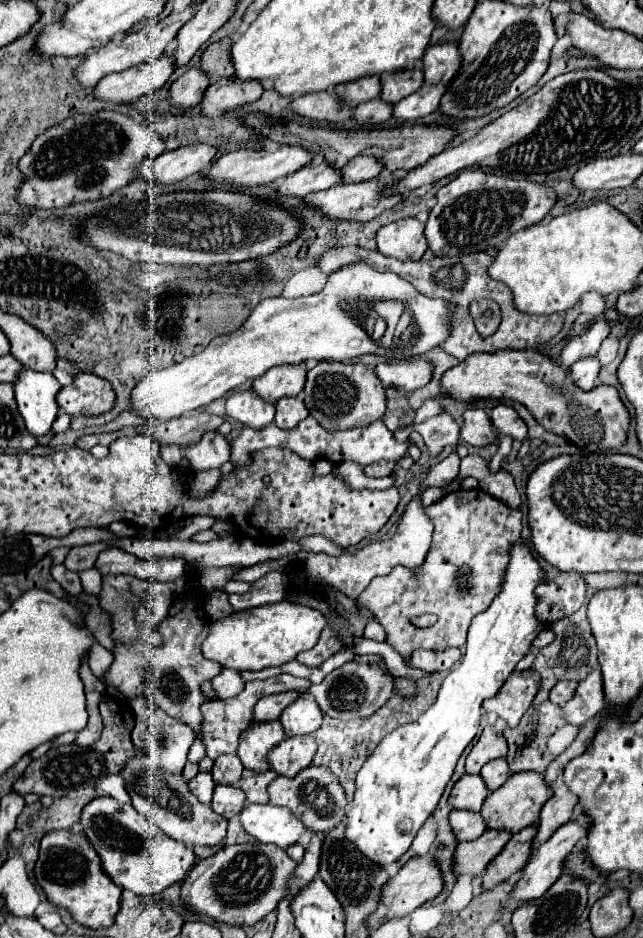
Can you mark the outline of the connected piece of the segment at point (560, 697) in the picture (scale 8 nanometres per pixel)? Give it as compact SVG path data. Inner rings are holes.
M560 680L556 686L550 690L550 702L554 704L564 704L566 700L572 698L572 692L576 690L576 680Z

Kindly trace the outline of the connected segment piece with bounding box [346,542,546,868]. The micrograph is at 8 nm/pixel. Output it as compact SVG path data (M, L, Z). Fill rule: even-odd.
M514 542L510 546L510 560L506 564L500 592L492 600L492 604L474 616L470 628L468 628L468 640L466 640L466 654L458 668L450 670L446 680L442 682L442 688L438 692L436 702L416 720L406 726L400 726L386 734L382 742L376 746L376 750L368 756L364 766L360 768L356 776L356 792L352 800L352 808L348 810L348 824L346 824L346 838L354 844L354 848L368 856L378 866L388 866L396 862L412 844L418 830L426 822L426 818L434 812L446 784L452 778L452 772L456 768L456 762L464 748L472 742L472 738L478 732L480 716L482 716L482 700L492 698L500 686L506 682L506 678L512 674L514 666L532 650L534 638L544 630L542 620L536 618L536 604L538 596L534 594L538 584L544 584L546 572L538 564L538 560L532 554L532 548L526 542Z

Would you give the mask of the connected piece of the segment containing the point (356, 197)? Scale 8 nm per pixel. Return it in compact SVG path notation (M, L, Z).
M374 180L360 182L360 184L338 184L338 186L332 186L332 188L324 190L324 192L304 196L304 204L318 210L324 218L330 218L330 220L368 222L368 220L376 218L382 210L392 208L402 198L402 196L380 196L380 188L384 188L384 186L380 186Z

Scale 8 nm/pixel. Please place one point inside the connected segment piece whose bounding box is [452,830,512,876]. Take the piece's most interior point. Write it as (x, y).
(472, 857)

